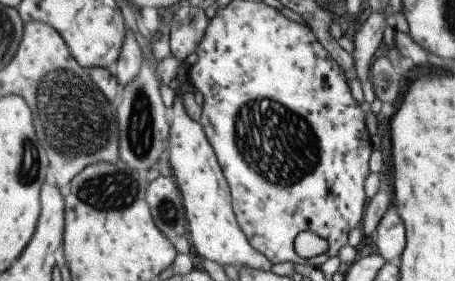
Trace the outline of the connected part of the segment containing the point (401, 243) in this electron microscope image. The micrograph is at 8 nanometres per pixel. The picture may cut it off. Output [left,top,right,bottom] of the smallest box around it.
[371,210,405,261]

